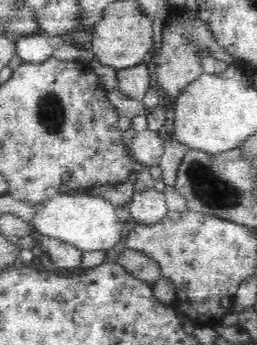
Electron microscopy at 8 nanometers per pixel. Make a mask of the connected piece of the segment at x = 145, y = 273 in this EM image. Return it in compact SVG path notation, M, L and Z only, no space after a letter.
M121 250L114 264L119 265L127 277L139 280L149 288L156 288L161 278L155 263L136 251Z

